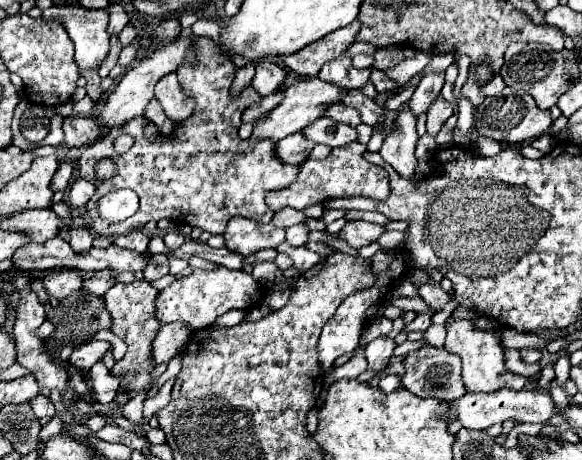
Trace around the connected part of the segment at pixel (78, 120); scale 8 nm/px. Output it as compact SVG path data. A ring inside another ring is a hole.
M65 117L63 119L63 133L65 145L79 147L87 143L87 139L95 137L95 119L87 117Z

